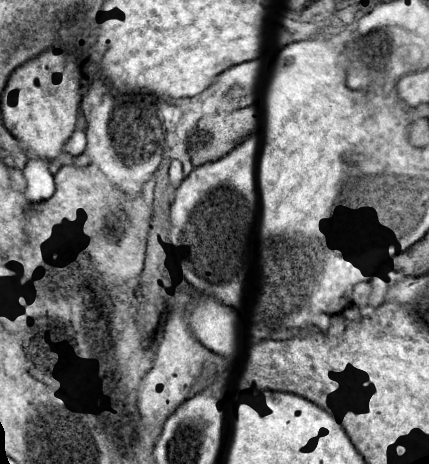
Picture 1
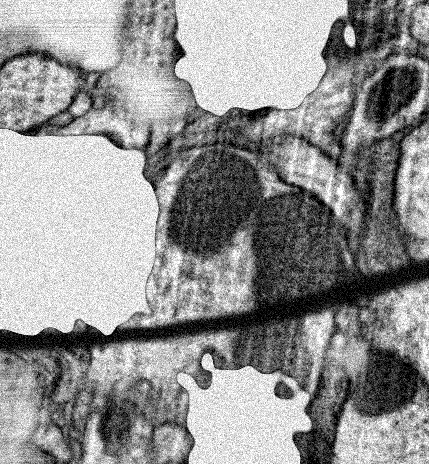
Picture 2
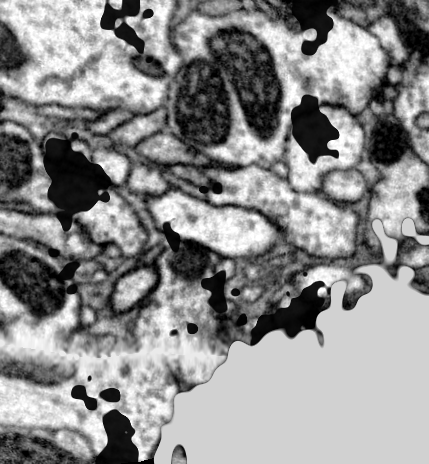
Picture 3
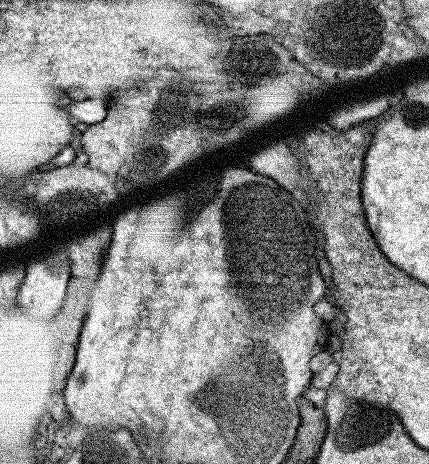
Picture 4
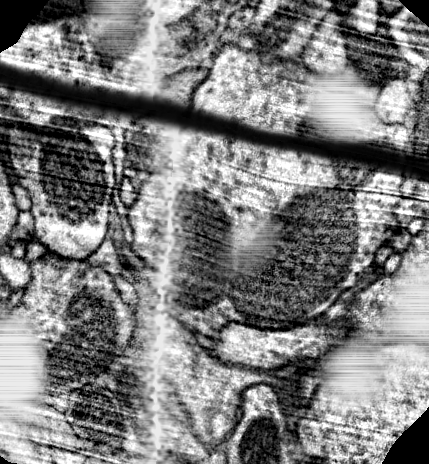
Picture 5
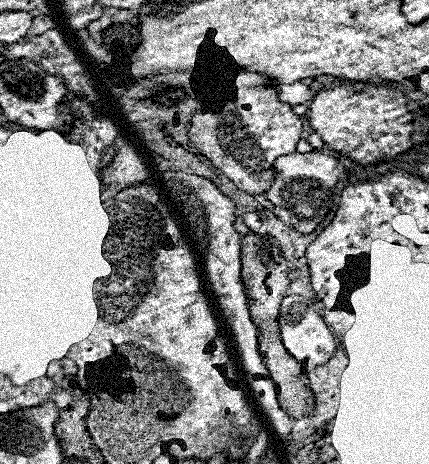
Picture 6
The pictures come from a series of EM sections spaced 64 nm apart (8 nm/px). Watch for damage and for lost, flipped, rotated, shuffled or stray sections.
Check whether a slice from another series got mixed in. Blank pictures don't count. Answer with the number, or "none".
3

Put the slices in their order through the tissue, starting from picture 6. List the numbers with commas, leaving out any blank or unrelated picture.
6, 4, 1, 2, 5

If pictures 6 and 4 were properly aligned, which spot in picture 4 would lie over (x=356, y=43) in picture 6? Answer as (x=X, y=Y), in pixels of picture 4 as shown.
(x=32, y=60)

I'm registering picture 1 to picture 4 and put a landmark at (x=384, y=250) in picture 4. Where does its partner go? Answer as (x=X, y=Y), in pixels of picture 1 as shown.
(x=291, y=396)

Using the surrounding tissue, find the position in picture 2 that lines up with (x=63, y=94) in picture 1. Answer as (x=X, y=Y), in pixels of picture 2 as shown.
(x=29, y=113)

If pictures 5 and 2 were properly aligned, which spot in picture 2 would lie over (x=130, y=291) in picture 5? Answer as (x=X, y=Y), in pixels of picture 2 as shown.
(x=202, y=116)

